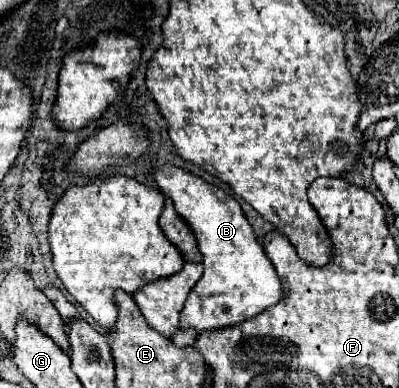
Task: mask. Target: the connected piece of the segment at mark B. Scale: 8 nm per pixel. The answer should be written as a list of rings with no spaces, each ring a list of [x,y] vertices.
[[[175,165],[153,169],[147,173],[147,179],[155,181],[157,189],[173,201],[175,211],[191,227],[203,255],[203,277],[195,283],[181,309],[181,327],[205,331],[235,325],[263,313],[283,297],[277,271],[265,257],[261,243],[255,239],[249,221],[233,197]]]

